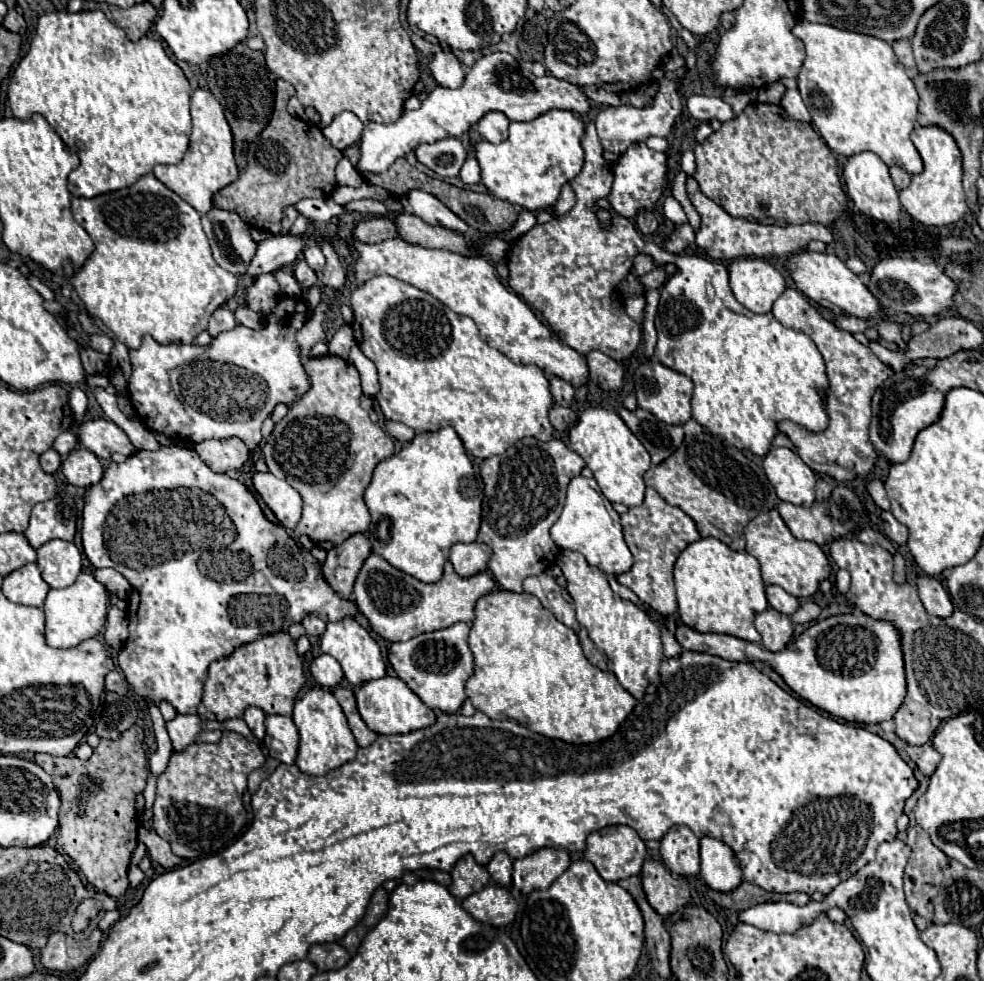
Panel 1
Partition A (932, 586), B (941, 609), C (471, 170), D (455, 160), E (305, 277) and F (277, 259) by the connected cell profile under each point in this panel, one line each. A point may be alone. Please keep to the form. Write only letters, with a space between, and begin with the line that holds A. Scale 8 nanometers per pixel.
A B
C
D
E
F

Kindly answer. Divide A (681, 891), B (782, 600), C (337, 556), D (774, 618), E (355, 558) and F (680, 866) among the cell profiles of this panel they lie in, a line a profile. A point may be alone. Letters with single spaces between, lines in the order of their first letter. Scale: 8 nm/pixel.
A
B
C E
D
F

